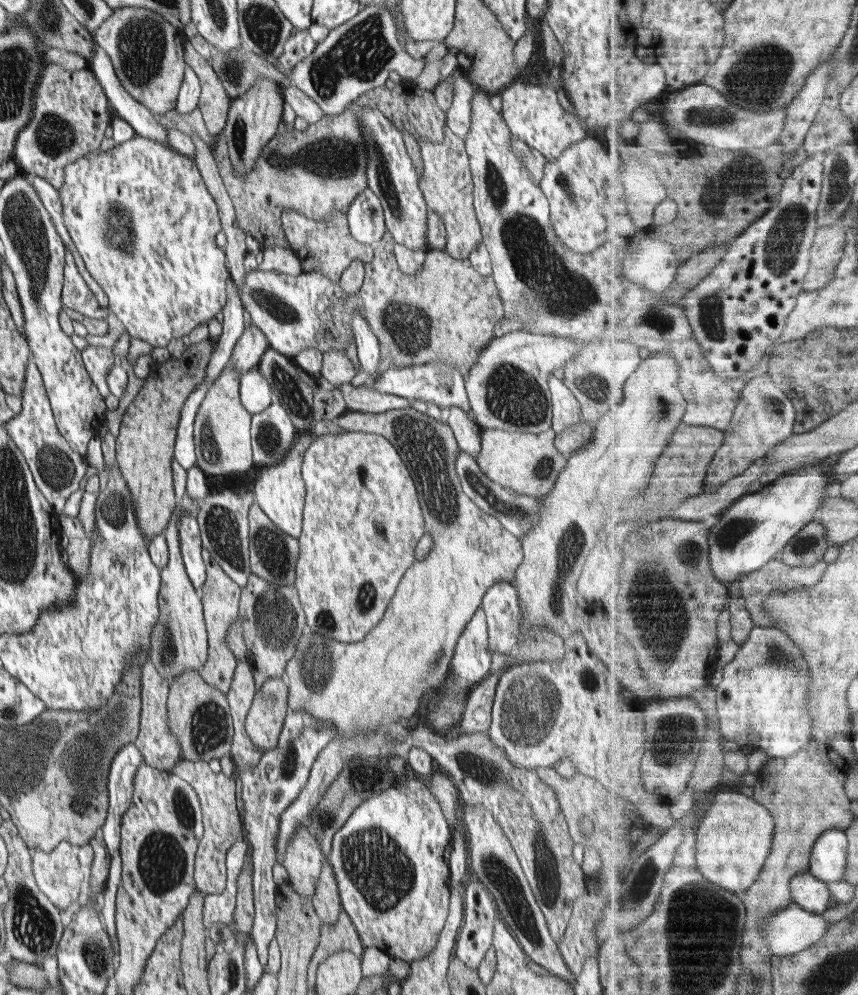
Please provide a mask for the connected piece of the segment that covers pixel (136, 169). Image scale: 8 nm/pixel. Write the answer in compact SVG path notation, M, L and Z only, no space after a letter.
M135 134L130 140L124 141L124 144L119 144L106 153L102 153L100 149L95 150L75 160L72 164L67 164L63 168L63 176L64 174L66 174L66 178L64 178L64 186L60 188L60 194L62 194L62 204L64 204L66 228L74 240L76 248L80 250L88 272L92 274L92 278L102 286L102 290L107 294L109 310L114 312L118 320L122 321L130 337L143 340L152 347L165 348L172 338L178 339L184 335L190 335L190 332L198 326L208 325L208 322L216 317L220 310L223 310L223 306L227 303L226 285L230 274L227 256L224 249L220 249L216 245L215 239L216 234L223 228L221 227L216 201L208 192L205 180L202 178L194 159L178 153L172 147L162 146L149 138L145 138L145 136Z

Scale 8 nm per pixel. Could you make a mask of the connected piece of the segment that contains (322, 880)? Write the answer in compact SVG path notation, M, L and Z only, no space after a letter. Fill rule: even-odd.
M326 857L322 860L322 871L320 871L316 886L314 896L311 899L313 907L322 922L334 924L343 908L336 878Z

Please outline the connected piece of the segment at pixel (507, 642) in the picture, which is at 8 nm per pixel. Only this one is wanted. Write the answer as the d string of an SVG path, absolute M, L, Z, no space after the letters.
M508 581L495 582L483 596L479 610L484 612L483 616L488 625L490 652L513 654L521 626L520 598L516 587Z

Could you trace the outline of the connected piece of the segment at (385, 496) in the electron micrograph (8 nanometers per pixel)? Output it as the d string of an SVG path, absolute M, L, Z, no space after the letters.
M348 432L314 436L312 444L302 458L302 476L306 487L303 523L299 540L299 555L296 563L296 587L299 602L305 612L307 629L324 635L327 639L356 643L362 640L381 620L392 601L404 573L417 561L415 550L426 530L424 515L419 503L418 491L413 476L398 455L397 448L383 436L374 433Z

